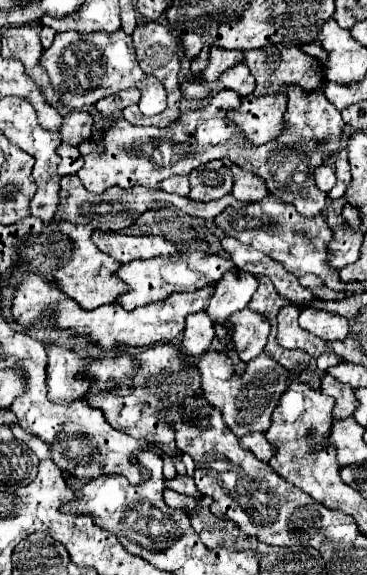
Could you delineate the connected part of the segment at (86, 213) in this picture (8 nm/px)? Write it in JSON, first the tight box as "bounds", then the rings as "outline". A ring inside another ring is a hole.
{"bounds":[56,174,242,232],"outline":[[[76,174],[72,176],[62,176],[62,190],[60,190],[60,206],[56,210],[56,220],[62,220],[62,222],[72,222],[72,224],[92,224],[98,228],[98,230],[110,230],[110,232],[116,232],[120,228],[126,228],[130,226],[138,214],[142,214],[144,210],[150,210],[150,208],[160,208],[160,206],[166,206],[166,204],[172,204],[176,208],[180,208],[182,212],[190,214],[190,216],[198,216],[198,218],[204,218],[204,220],[210,220],[214,216],[218,216],[218,212],[222,212],[226,206],[236,206],[240,208],[242,204],[238,204],[234,200],[232,194],[228,194],[226,198],[220,198],[220,200],[214,200],[214,202],[194,202],[190,198],[182,198],[182,196],[172,196],[164,190],[148,190],[148,188],[142,188],[142,186],[134,186],[134,188],[120,188],[120,186],[112,186],[110,190],[102,192],[102,194],[92,194],[88,192],[82,182],[78,180]]]}

